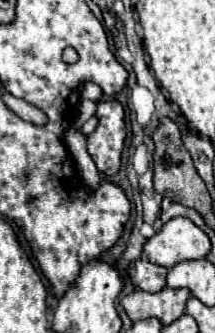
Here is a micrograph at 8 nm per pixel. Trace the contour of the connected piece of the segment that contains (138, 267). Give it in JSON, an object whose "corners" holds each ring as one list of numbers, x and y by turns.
{"corners":[[139,258,135,262,129,264,127,274,133,282,133,286,147,290,147,292,159,292,161,288,165,288,165,276,167,276,167,268,151,264,145,258]]}

